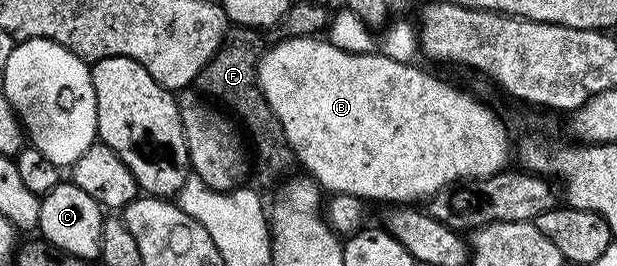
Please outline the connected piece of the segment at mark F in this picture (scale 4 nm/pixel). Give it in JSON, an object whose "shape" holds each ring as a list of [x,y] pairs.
{"shape":[[[231,28],[214,58],[204,67],[204,71],[200,71],[196,89],[199,94],[207,98],[215,97],[210,99],[217,102],[219,106],[227,105],[222,107],[237,118],[241,128],[245,130],[248,137],[250,132],[250,137],[254,140],[252,153],[253,156],[254,153],[258,156],[259,179],[277,182],[287,172],[285,169],[289,167],[290,161],[292,165],[292,150],[286,141],[284,127],[280,127],[280,119],[276,119],[272,107],[268,107],[268,99],[264,99],[262,89],[258,85],[258,62],[262,60],[262,54],[268,45],[268,41],[262,37],[265,36],[256,29]]]}

